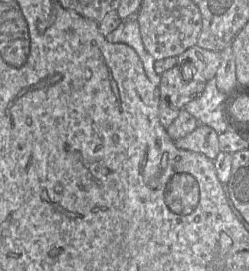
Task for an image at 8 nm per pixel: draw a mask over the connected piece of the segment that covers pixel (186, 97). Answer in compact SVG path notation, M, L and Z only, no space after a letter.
M182 65L163 72L158 86L160 101L166 106L183 109L184 106L202 94L207 80L200 77L198 80L186 80L182 75Z

